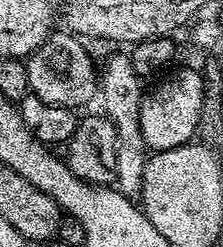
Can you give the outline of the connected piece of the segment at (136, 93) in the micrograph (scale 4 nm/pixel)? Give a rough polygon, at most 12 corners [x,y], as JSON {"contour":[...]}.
{"contour":[[126,52],[99,77],[117,129],[116,186],[140,194],[149,149],[140,129],[145,94]]}

